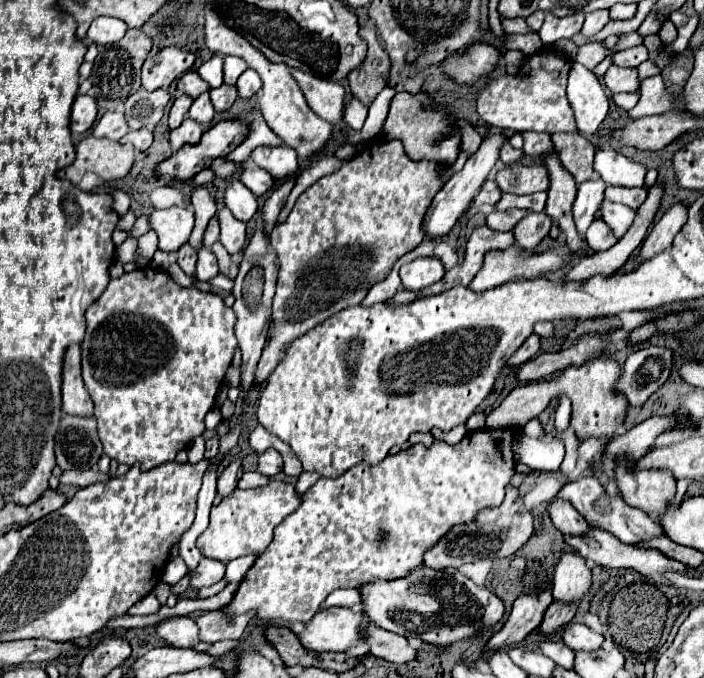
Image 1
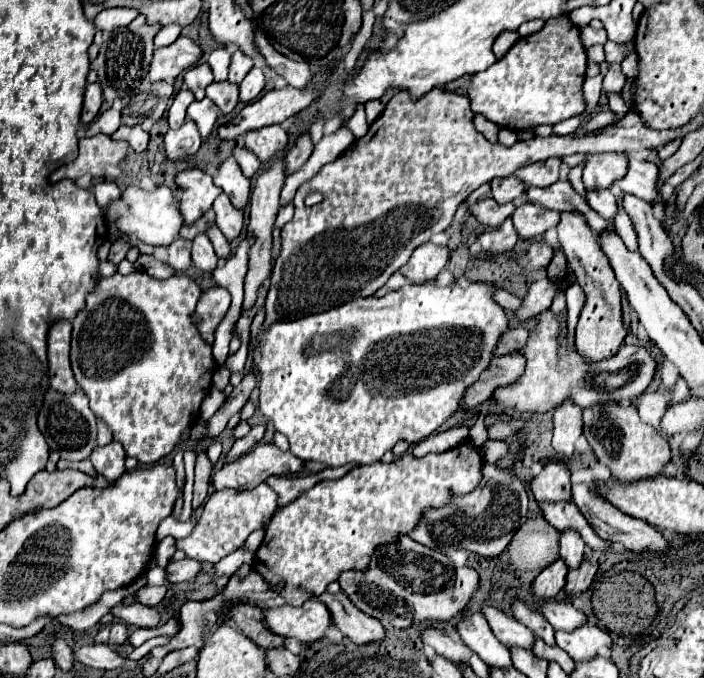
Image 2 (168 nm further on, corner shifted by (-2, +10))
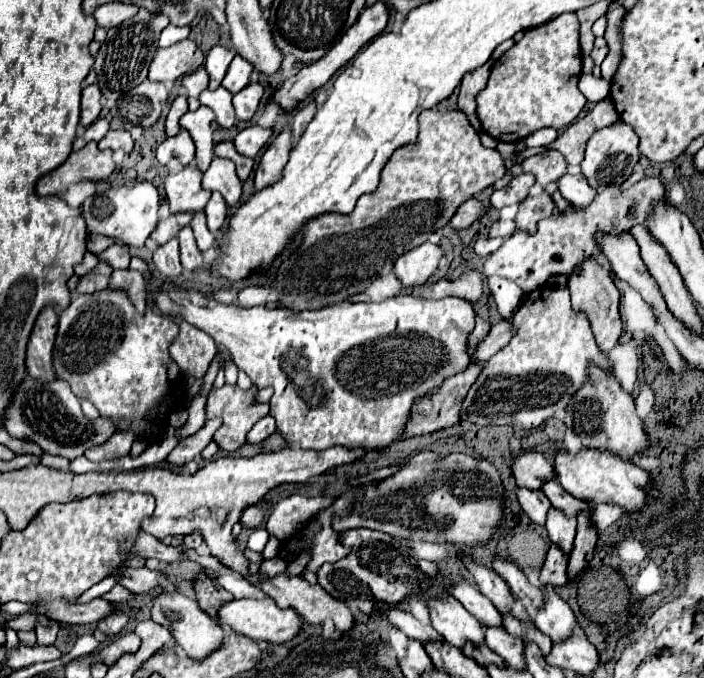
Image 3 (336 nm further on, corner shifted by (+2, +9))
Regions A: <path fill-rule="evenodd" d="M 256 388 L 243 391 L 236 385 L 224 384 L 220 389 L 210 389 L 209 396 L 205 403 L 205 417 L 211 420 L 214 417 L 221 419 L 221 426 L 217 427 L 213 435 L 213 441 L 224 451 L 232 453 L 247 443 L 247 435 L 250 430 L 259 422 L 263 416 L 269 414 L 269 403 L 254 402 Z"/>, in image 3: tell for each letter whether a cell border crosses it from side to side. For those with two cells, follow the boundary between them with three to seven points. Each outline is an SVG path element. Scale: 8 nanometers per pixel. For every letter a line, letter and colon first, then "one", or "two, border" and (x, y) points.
A: one

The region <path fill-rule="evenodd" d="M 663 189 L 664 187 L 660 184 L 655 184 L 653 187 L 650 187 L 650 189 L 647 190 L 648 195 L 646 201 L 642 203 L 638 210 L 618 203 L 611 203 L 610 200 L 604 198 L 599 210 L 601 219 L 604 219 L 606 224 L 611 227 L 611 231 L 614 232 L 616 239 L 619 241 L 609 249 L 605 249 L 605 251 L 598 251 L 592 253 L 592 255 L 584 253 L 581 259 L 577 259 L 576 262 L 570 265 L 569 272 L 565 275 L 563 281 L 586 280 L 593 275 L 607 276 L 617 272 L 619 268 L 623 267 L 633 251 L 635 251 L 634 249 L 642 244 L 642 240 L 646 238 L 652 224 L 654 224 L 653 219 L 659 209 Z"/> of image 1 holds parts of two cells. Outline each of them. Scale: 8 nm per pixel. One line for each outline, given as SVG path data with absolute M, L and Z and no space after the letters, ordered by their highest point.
M655 184L648 189L646 201L642 203L637 210L637 219L632 227L623 235L615 245L612 245L605 251L598 251L588 255L584 253L581 259L577 259L570 265L569 272L563 279L564 282L569 280L586 280L593 275L611 275L624 266L627 259L632 255L634 249L642 244L646 238L653 219L658 211L659 204L663 195L664 187Z
M605 198L599 211L601 219L604 219L606 224L611 227L611 231L618 240L626 234L637 219L637 210L618 203L611 203Z

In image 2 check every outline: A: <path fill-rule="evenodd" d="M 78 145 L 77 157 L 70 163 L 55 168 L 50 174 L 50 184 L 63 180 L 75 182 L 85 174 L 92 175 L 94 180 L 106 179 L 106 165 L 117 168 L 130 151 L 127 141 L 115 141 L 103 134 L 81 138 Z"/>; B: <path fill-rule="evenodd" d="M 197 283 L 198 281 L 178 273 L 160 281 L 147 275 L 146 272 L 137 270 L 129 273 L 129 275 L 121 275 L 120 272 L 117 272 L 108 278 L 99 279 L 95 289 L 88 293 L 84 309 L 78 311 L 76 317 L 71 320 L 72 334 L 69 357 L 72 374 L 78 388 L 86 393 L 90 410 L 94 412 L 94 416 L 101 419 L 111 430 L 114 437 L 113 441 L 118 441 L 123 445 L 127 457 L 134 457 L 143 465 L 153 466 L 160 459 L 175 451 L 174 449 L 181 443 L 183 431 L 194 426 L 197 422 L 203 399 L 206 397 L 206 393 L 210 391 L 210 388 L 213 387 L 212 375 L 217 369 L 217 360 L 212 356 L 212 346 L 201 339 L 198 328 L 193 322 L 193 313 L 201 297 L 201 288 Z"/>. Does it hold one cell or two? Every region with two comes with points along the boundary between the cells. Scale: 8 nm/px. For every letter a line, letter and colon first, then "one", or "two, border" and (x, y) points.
A: one
B: one

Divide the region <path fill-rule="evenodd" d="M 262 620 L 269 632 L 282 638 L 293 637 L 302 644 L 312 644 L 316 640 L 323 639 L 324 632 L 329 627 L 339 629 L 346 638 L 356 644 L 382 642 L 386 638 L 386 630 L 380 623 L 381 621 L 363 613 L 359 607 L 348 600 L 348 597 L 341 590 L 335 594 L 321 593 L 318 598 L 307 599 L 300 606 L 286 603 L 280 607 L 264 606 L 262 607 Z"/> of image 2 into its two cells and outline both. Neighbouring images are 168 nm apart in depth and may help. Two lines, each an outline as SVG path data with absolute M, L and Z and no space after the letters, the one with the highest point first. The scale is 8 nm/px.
M343 591L335 594L321 593L318 601L328 608L329 617L332 617L332 627L339 629L352 643L366 644L385 640L386 630L381 621L363 613L348 600Z
M318 598L307 599L302 605L284 603L280 607L262 607L262 620L269 632L282 638L296 639L312 644L323 639L324 632L332 627L332 617Z

